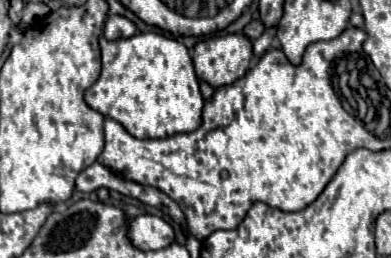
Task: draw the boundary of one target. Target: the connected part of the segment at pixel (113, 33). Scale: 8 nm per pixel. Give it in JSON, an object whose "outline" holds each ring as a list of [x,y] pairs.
{"outline":[[[109,16],[103,28],[103,36],[107,40],[117,40],[117,38],[129,38],[135,34],[135,24],[127,20],[125,16]]]}

